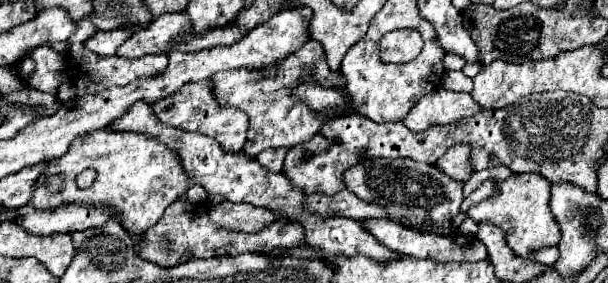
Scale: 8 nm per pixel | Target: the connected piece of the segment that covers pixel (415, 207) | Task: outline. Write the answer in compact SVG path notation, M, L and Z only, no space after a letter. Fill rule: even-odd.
M371 158L349 168L343 174L343 180L347 190L351 190L357 198L387 206L391 220L399 220L399 214L403 214L403 218L411 218L411 222L427 222L427 218L431 218L435 226L443 226L443 230L447 230L447 236L455 236L459 224L467 218L467 214L459 210L463 202L463 182L453 180L431 164L407 158Z

